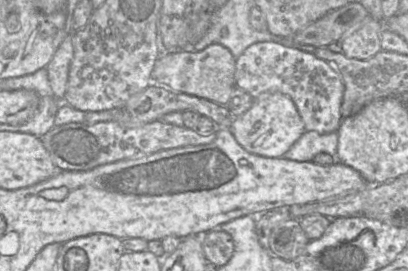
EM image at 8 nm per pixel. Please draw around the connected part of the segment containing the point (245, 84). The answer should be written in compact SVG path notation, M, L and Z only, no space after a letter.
M258 42L250 45L236 59L235 87L244 90L253 98L265 92L281 92L289 96L296 105L306 131L316 131L319 134L337 132L343 120L340 108L344 84L340 74L326 61L297 48L287 47L275 42Z

